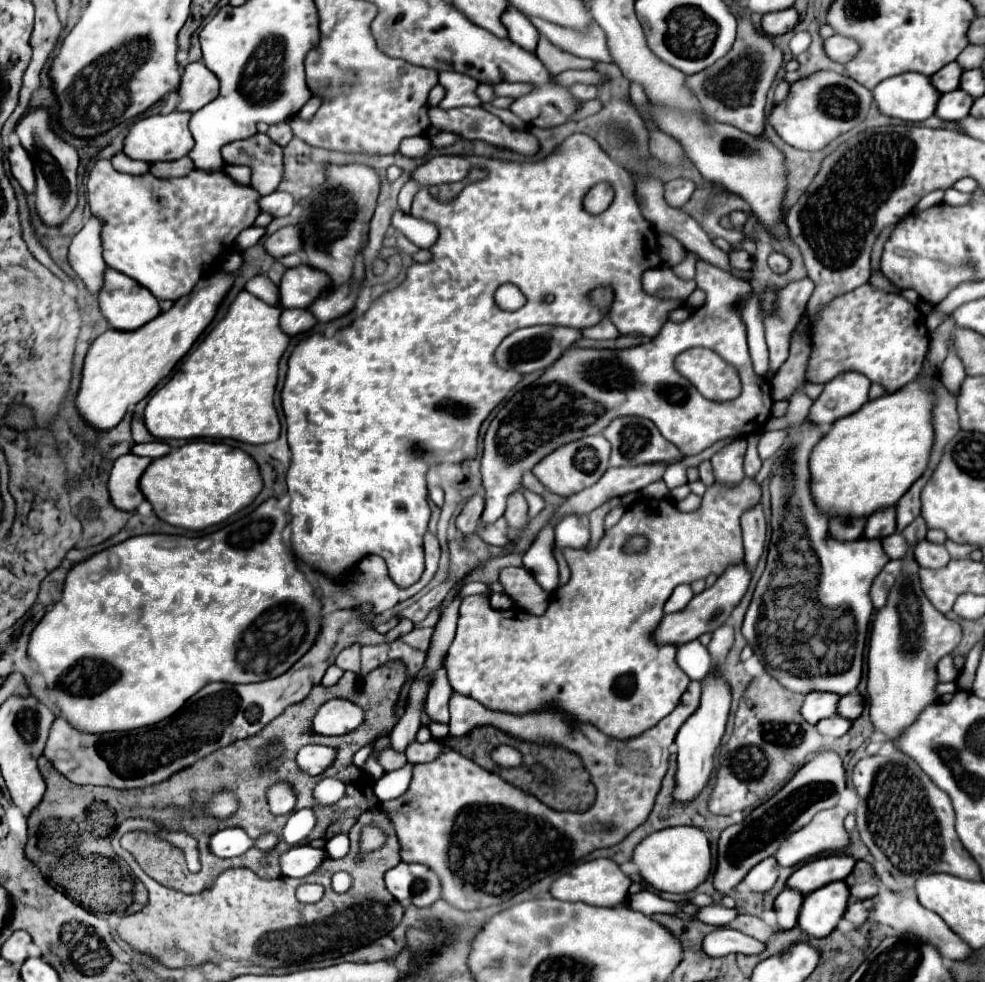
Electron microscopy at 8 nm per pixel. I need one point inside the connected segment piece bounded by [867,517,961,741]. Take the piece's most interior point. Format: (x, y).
(908, 636)

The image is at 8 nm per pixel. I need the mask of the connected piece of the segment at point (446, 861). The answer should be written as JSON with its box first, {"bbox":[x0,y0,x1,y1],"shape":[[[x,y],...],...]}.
{"bbox":[383,681,701,911],"shape":[[[691,681],[677,709],[653,729],[631,739],[617,740],[605,737],[591,725],[571,729],[561,711],[515,717],[501,711],[487,711],[475,699],[453,691],[449,701],[449,739],[467,737],[475,727],[493,725],[521,741],[563,747],[581,757],[583,767],[597,787],[597,799],[585,813],[555,811],[535,795],[521,791],[499,775],[479,767],[473,759],[453,751],[447,743],[443,743],[443,751],[439,753],[425,751],[425,745],[413,741],[405,755],[411,763],[421,765],[415,765],[405,795],[383,803],[401,845],[401,861],[427,865],[439,877],[441,897],[447,903],[461,911],[475,911],[509,901],[513,895],[577,863],[595,849],[617,845],[649,817],[669,767],[667,747],[673,743],[685,719],[699,707],[699,697],[701,683]]]}

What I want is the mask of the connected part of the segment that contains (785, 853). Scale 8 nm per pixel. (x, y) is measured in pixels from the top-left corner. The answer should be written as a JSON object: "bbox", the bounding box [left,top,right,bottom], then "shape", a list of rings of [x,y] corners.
{"bbox":[775,807,851,867],"shape":[[[843,807],[819,811],[811,823],[781,841],[781,847],[775,853],[777,863],[781,867],[791,867],[825,851],[843,851],[849,847],[851,837],[843,825],[845,815],[847,811]]]}

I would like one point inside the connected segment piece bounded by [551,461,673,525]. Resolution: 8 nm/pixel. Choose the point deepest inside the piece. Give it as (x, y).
(616, 482)

